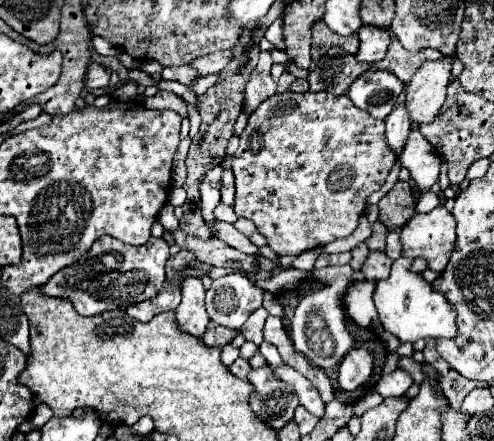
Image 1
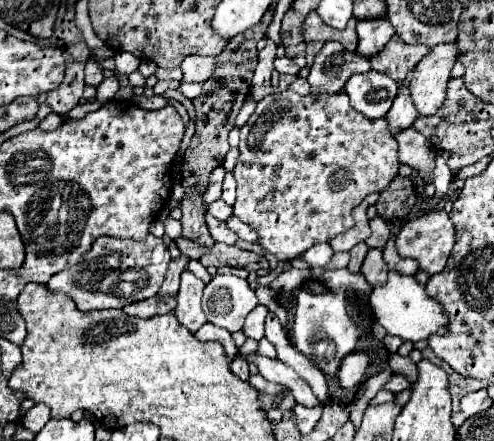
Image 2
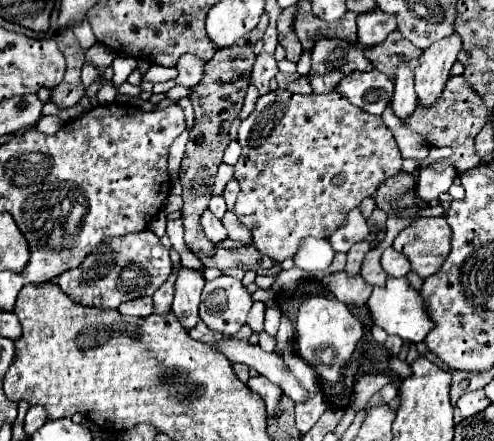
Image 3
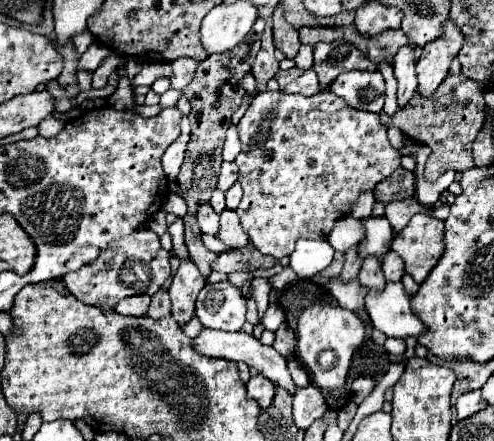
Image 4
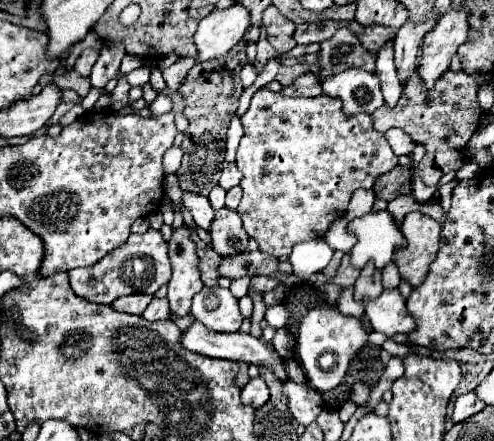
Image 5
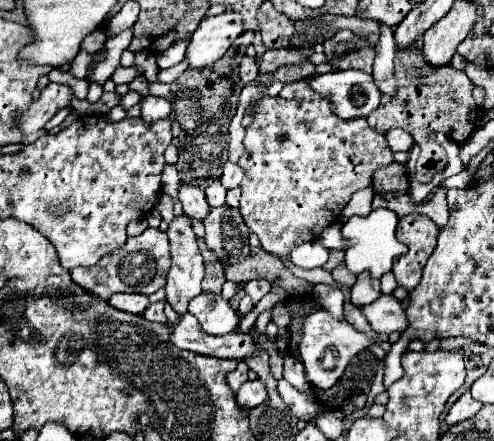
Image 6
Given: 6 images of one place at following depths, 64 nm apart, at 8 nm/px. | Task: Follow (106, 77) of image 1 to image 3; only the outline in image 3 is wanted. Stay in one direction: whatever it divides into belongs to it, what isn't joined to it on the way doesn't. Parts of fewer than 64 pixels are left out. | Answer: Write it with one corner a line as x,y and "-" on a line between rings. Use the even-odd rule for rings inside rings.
86,64
84,68
82,68
82,82
86,84
86,86
90,86
92,82
98,82
100,80
100,70
96,68
96,66
92,66
92,64

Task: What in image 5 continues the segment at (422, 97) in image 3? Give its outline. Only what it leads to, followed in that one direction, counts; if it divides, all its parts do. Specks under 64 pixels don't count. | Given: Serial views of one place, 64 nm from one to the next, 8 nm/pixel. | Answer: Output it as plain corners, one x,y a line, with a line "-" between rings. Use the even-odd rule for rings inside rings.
448,10
434,26
434,32
424,36
418,76
426,90
432,90
436,80
448,70
458,46
466,42
466,32
468,22
464,20
464,12

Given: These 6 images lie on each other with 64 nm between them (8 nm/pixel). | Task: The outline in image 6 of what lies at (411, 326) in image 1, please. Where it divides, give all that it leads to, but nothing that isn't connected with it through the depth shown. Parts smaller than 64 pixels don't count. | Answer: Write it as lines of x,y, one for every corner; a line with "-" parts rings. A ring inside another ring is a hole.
382,294
376,302
362,308
374,332
404,332
408,328
408,318
402,308
402,302
392,294

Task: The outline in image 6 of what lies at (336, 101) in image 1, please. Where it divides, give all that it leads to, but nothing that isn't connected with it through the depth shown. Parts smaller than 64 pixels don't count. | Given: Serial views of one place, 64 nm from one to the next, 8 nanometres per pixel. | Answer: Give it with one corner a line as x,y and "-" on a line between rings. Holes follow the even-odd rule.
260,92
260,94
254,96
252,104
248,106
248,112
246,112
246,116
244,116
244,128
246,128
244,154
242,154
240,160
238,160
238,166
244,170
244,180
242,180
242,184
240,184
240,188
242,188
242,198
240,198
240,208
238,208
238,210
240,210
242,218
244,218
248,230
258,236
260,246
262,246
266,252
276,254
276,256
280,256
280,258
282,258
282,256
288,256
294,246
298,246
298,244
302,244
302,242
308,242
308,240
320,238
322,230
340,218
340,214
342,214
344,206
348,204
350,196
352,196
356,190
366,188
366,186
372,184
372,174
374,174
374,170
384,168
384,166
388,166
388,164
394,162
392,150
390,150
390,146
388,146
384,134
372,130
372,128
368,126
366,118
352,118
352,120
338,118
338,116
332,112
330,102
328,102
326,98
302,100
302,102
298,102
298,100
284,100
284,98
280,98
280,96
268,96
266,92

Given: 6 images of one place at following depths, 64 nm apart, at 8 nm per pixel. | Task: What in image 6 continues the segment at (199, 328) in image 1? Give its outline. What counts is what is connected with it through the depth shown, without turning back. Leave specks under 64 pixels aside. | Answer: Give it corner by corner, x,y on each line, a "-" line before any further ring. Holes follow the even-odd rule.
178,216
170,222
168,228
168,240
170,240
170,256
172,256
172,266
168,272
168,282
166,282
166,300
170,306
178,312
184,314
188,310
188,302
202,292
200,282
204,278
204,264
202,264
202,254
198,250
198,238
190,228
190,218
188,216

